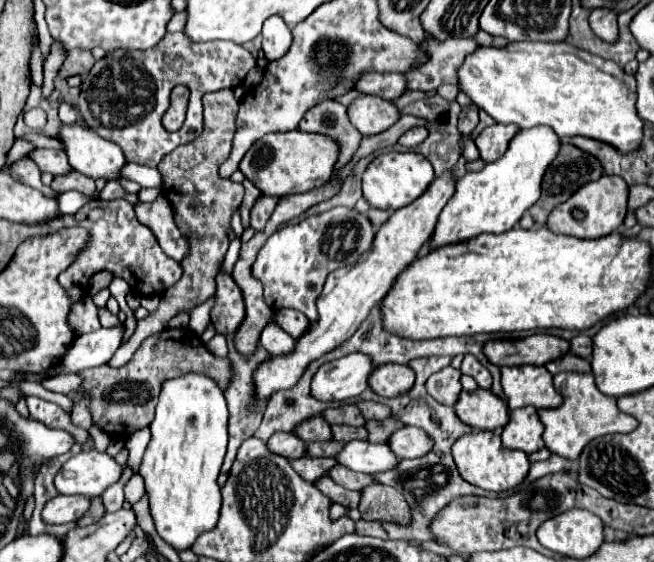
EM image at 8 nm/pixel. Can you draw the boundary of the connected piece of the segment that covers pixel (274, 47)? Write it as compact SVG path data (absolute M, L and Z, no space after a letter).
M270 17L262 29L262 51L268 61L280 59L288 53L292 43L290 27L280 17Z

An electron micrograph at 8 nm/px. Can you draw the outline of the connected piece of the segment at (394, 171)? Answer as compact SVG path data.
M390 151L390 153L378 155L366 167L366 171L362 175L362 191L364 191L364 199L370 203L370 207L396 211L400 207L410 205L414 199L418 199L422 195L422 191L428 189L432 179L434 179L434 171L432 171L432 165L428 163L428 159L424 159L424 155Z

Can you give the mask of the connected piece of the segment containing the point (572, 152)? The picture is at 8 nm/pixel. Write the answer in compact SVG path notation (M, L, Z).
M562 141L560 151L556 155L556 159L550 163L550 167L544 173L542 179L542 195L540 199L530 207L530 215L536 219L538 225L546 225L546 219L552 211L552 207L556 207L558 203L564 203L576 189L580 189L584 183L596 181L604 175L604 171L600 171L600 163L596 163L596 159L592 159L592 155L584 155L584 151L572 147L570 143Z

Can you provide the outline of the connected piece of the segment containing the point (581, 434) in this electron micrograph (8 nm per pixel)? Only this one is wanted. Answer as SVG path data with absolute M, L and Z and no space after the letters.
M558 373L554 377L554 387L562 395L564 403L556 409L538 409L538 417L544 425L546 447L560 457L578 459L582 447L590 439L608 433L630 433L638 425L632 415L626 415L616 407L614 397L606 397L598 391L592 373Z

